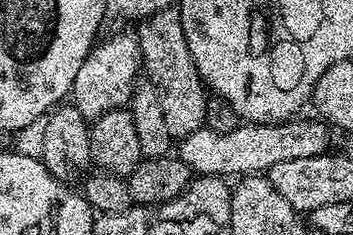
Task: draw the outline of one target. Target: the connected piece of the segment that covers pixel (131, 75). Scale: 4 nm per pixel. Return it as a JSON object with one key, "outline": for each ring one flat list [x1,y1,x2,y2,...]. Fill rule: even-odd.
{"outline":[[135,32,116,33,93,45,88,58,78,67,78,79,74,79,70,94,71,104,82,115,95,119,106,115,106,111,123,109,132,100,132,86,142,73,140,38]]}

